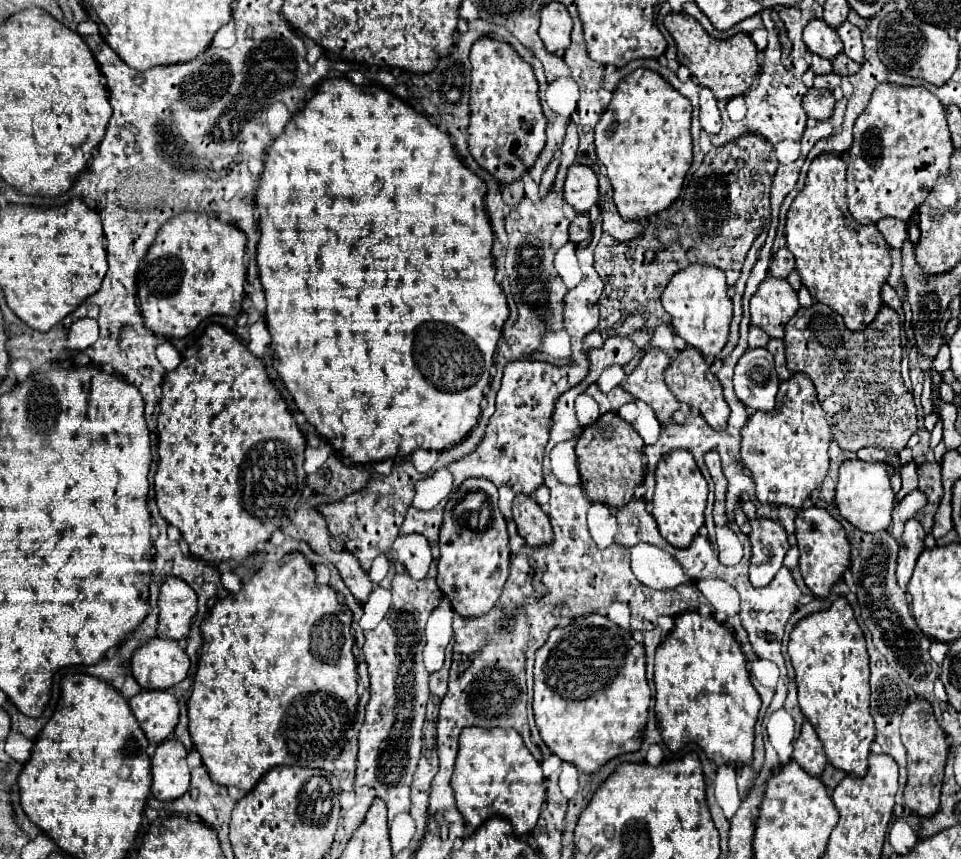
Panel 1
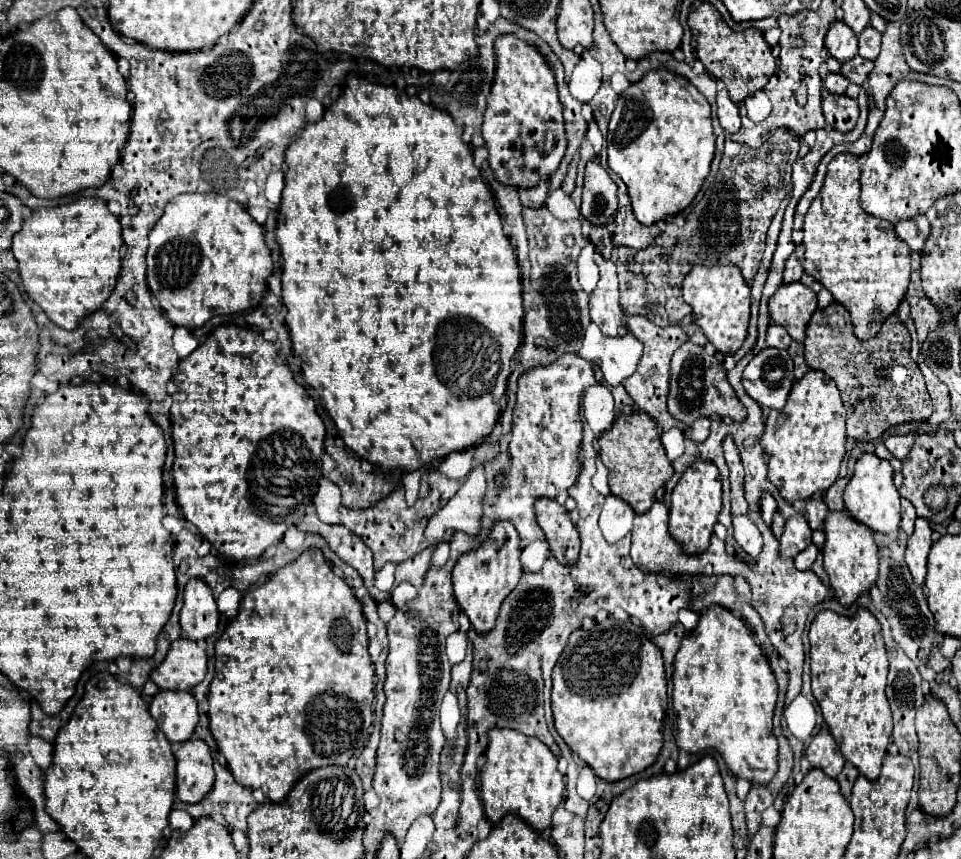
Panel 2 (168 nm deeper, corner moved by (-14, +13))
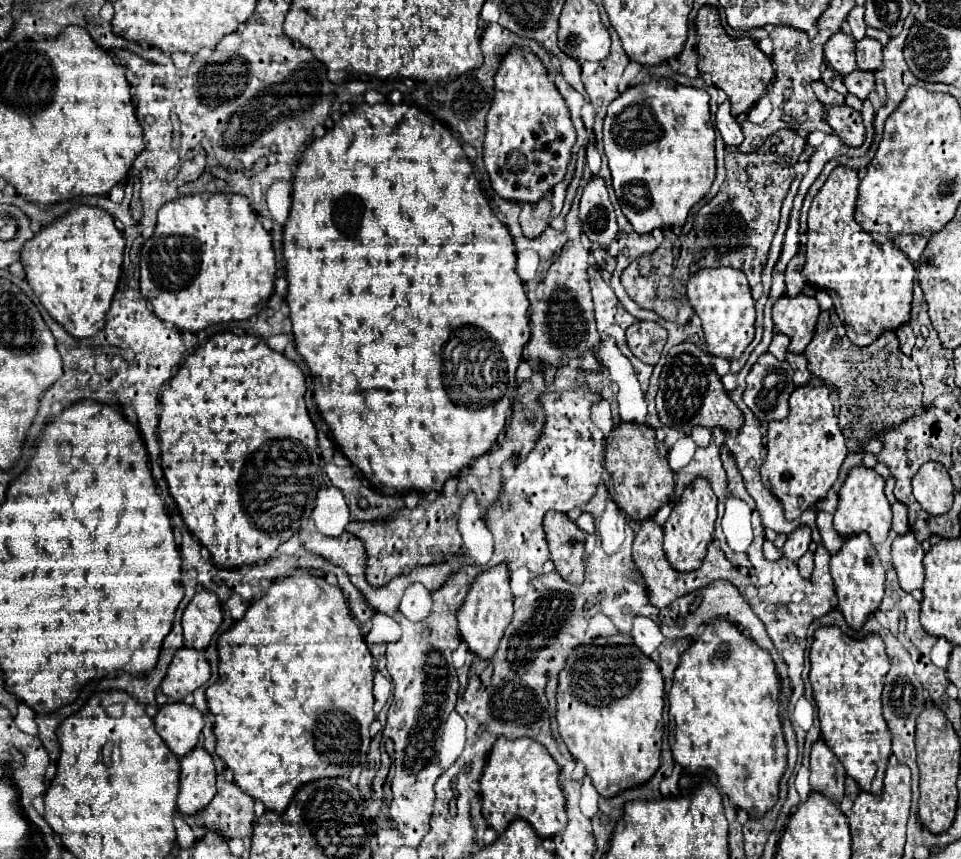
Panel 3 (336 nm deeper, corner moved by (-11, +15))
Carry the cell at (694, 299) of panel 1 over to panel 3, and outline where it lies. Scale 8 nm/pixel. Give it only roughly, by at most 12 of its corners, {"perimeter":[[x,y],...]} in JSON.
{"perimeter":[[704,268],[688,280],[708,352],[740,358],[754,340],[746,274]]}

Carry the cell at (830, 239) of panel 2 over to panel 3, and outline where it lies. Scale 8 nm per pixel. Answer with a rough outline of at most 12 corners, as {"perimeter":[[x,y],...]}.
{"perimeter":[[838,166],[808,212],[804,278],[870,346],[910,322],[914,264],[854,220]]}

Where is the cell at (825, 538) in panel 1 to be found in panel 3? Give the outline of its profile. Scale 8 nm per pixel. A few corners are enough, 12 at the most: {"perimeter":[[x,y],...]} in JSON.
{"perimeter":[[868,536],[830,560],[838,610],[854,630],[880,608],[886,568]]}

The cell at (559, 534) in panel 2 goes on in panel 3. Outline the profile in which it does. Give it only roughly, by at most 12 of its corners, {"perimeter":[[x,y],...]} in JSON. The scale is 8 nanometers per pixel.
{"perimeter":[[560,512],[544,516],[556,572],[582,584],[586,534]]}

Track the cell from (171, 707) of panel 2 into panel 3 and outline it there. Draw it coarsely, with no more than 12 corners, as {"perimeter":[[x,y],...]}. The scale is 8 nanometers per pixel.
{"perimeter":[[184,702],[164,704],[156,732],[176,758],[196,748],[202,712]]}

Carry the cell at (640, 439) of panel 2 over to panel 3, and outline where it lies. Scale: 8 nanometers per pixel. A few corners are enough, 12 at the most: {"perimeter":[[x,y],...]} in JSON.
{"perimeter":[[642,424],[606,440],[608,492],[634,522],[674,494],[674,472]]}

